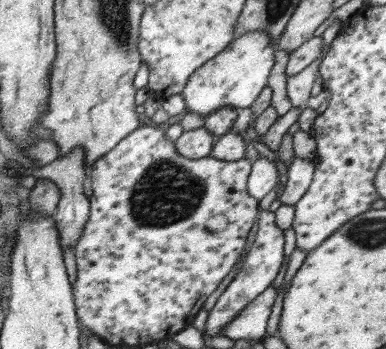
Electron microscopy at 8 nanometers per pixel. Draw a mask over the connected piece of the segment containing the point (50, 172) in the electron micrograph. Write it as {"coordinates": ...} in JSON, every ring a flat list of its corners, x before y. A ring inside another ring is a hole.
{"coordinates":[[75,147,74,150,70,150,65,156,55,159,48,165,43,165,40,169,36,168,36,173,32,171,32,175,51,179,61,191,58,208,51,219,54,219,54,225,56,225,56,231,58,231,58,237,60,237,60,247,64,254,66,248,74,248,78,245,80,239,82,239,86,222,89,219,90,203,88,197,84,194,84,179,86,179,84,148]]}

